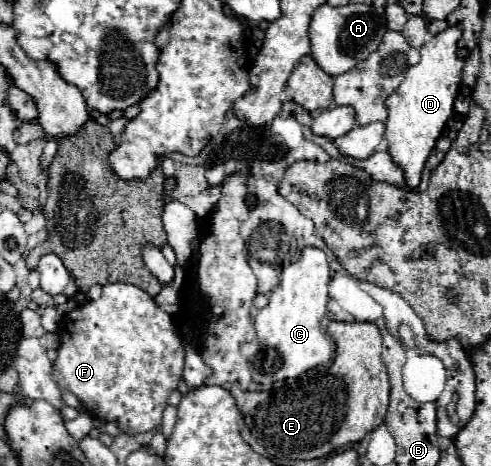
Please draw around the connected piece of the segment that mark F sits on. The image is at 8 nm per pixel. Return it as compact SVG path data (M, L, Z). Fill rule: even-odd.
M127 283L105 285L103 295L97 301L77 305L65 315L59 339L61 347L53 365L53 379L63 391L77 395L87 407L89 415L103 421L117 421L121 431L129 435L145 433L161 425L167 399L183 379L185 345L171 315L167 315L161 307L155 307L155 301L143 289Z

